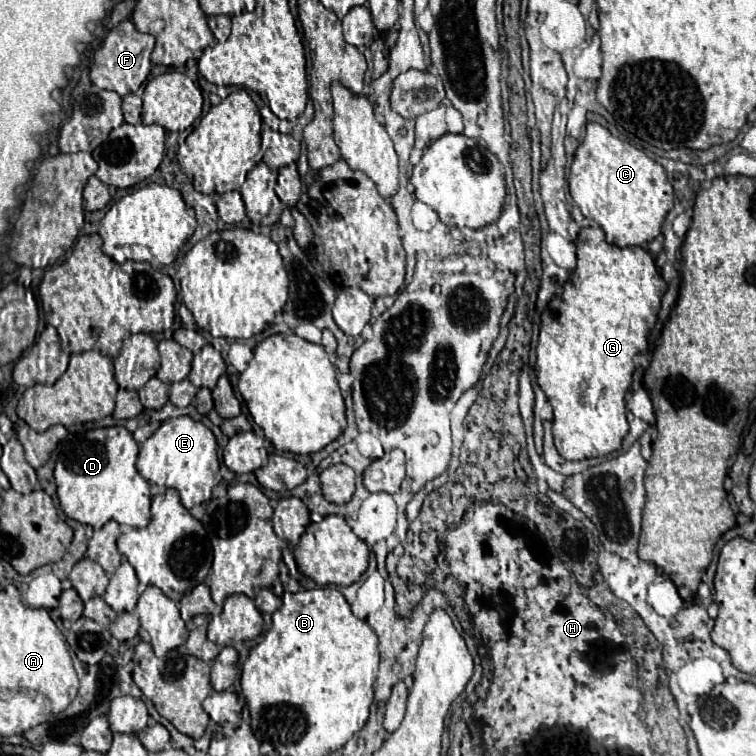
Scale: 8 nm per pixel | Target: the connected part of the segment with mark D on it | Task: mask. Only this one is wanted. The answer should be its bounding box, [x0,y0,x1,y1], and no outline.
[54,427,151,529]

